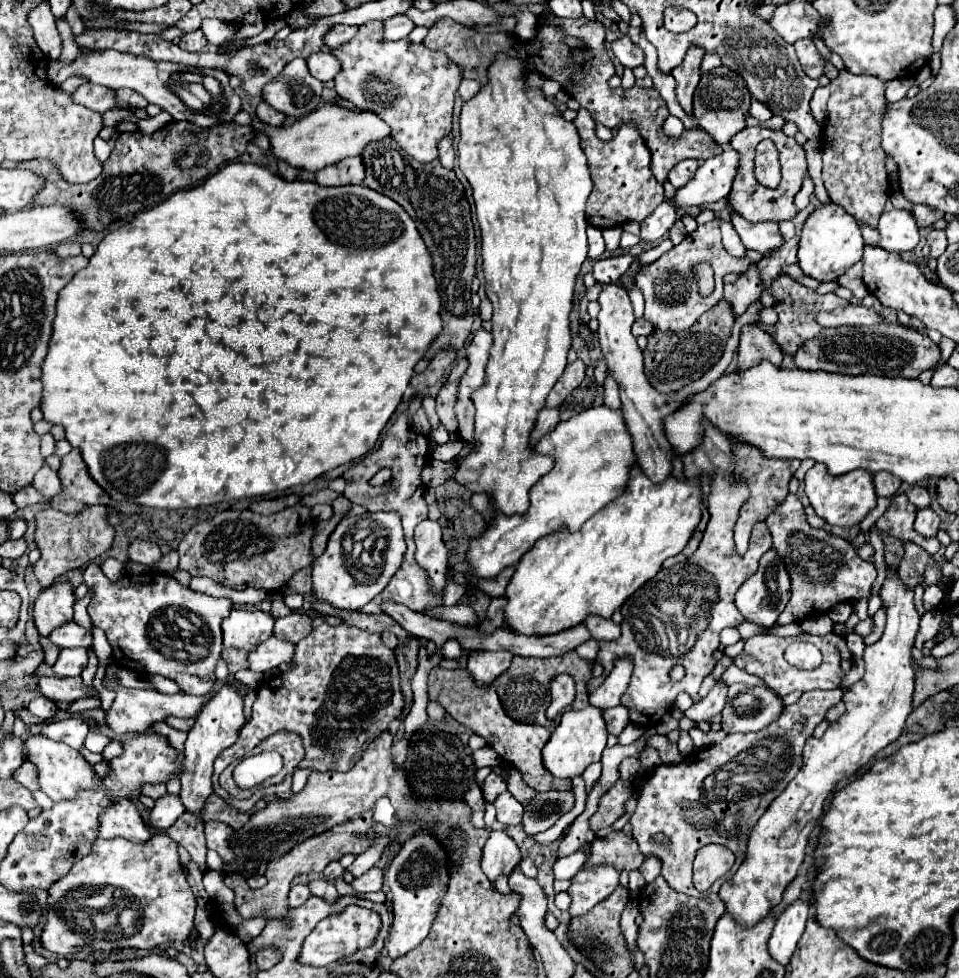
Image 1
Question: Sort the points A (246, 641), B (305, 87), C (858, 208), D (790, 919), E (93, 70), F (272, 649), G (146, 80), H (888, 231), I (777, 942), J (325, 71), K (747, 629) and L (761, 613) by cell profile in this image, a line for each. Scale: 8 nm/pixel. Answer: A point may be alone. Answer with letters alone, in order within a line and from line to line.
A
B
C
D I
E G
F
H
J
K
L

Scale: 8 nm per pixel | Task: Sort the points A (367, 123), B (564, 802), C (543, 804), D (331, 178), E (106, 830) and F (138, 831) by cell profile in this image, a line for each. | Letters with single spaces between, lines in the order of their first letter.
A
B C
D
E F

